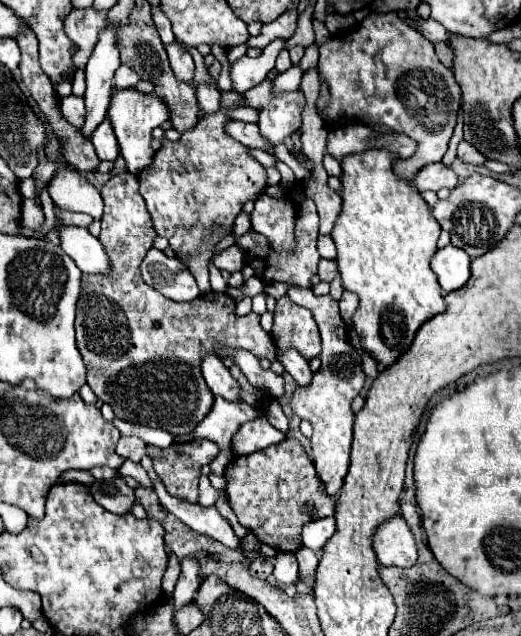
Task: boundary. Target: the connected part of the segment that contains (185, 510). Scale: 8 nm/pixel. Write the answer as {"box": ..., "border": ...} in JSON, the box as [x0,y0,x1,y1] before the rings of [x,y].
{"box":[140,456,241,551],"border":[[[144,456],[140,463],[146,470],[149,479],[151,479],[151,483],[153,483],[153,489],[155,489],[155,493],[159,497],[159,503],[169,513],[179,517],[193,531],[203,533],[207,537],[213,537],[219,543],[223,543],[225,547],[231,547],[231,549],[239,551],[241,539],[233,533],[231,523],[215,507],[203,507],[203,505],[189,503],[189,501],[183,501],[183,499],[177,499],[177,497],[169,495],[167,489],[163,487],[163,483],[161,483],[161,479],[157,477],[157,473],[153,469],[151,458]]]}

